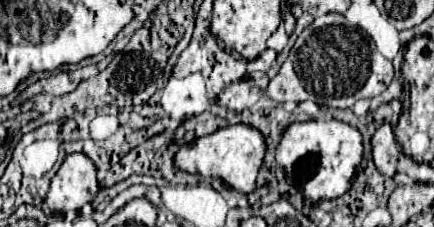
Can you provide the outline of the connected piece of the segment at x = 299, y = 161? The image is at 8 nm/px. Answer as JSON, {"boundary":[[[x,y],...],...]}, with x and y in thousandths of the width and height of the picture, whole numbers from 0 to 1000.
{"boundary":[[[770,520],[668,546],[636,652],[636,714],[659,758],[659,793],[719,890],[793,863],[811,819],[834,687],[839,617],[825,564]]]}

